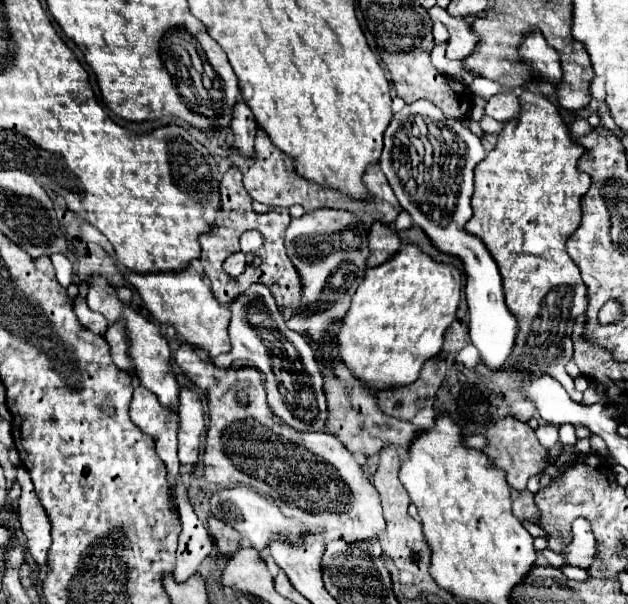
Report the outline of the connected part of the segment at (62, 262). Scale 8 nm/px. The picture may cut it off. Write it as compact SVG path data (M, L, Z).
M53 254L53 256L51 256L51 262L53 262L55 270L57 270L57 280L59 280L59 284L67 288L67 286L71 284L71 280L73 280L73 264L71 264L69 258L63 256L63 254Z

